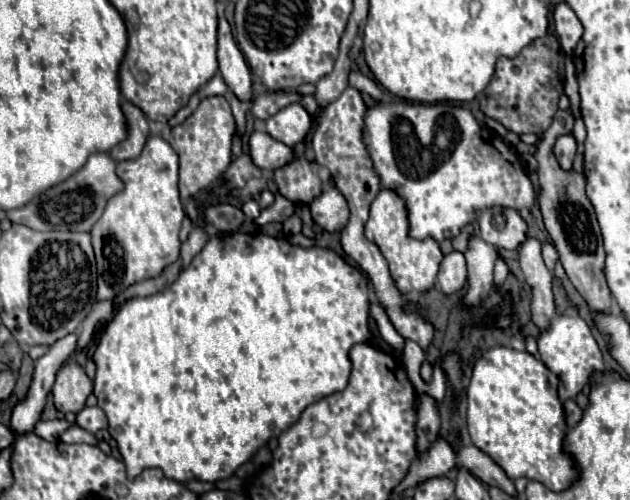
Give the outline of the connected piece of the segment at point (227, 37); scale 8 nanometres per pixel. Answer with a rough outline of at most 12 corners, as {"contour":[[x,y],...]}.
{"contour":[[224,17],[218,23],[218,63],[228,89],[254,101],[252,73]]}

